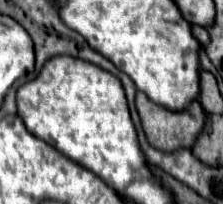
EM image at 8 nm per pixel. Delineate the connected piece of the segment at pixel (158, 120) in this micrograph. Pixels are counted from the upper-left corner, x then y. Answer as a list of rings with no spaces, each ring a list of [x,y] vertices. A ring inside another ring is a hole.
[[[137,93],[135,103],[137,103],[145,137],[149,145],[155,149],[169,151],[169,153],[179,149],[191,149],[199,133],[203,131],[205,113],[197,101],[193,101],[181,113],[155,105],[143,93]]]

